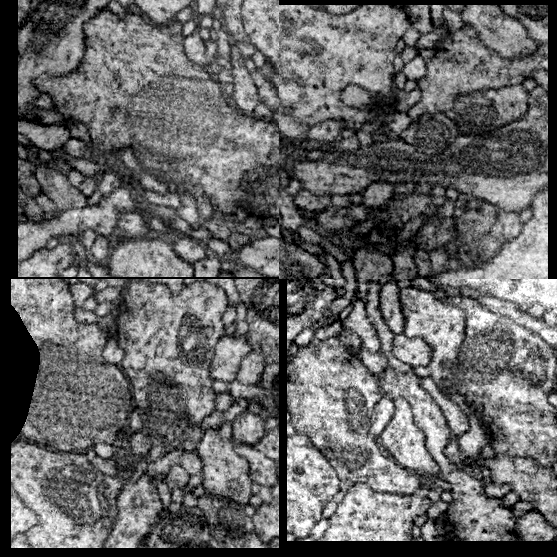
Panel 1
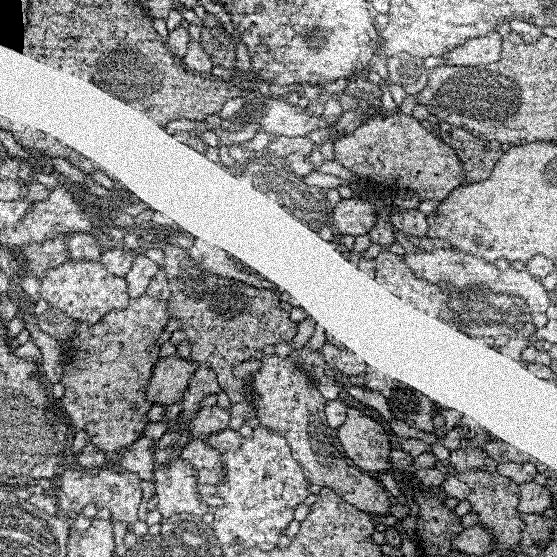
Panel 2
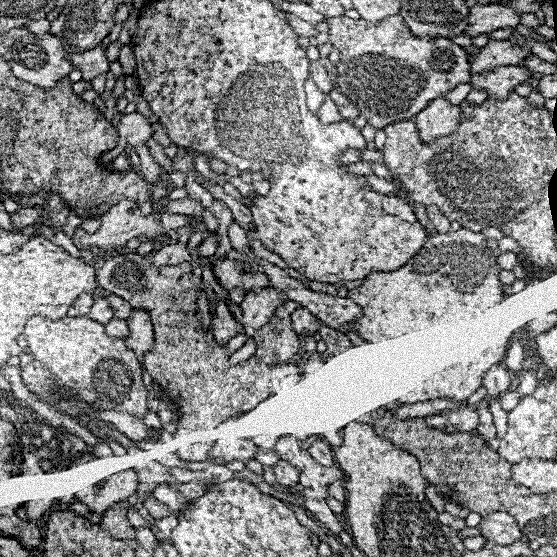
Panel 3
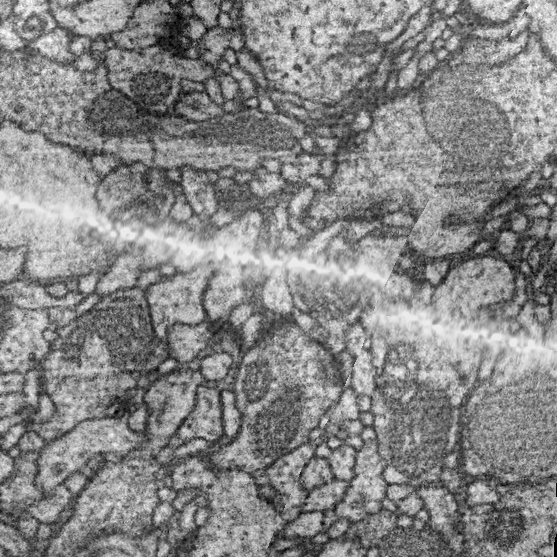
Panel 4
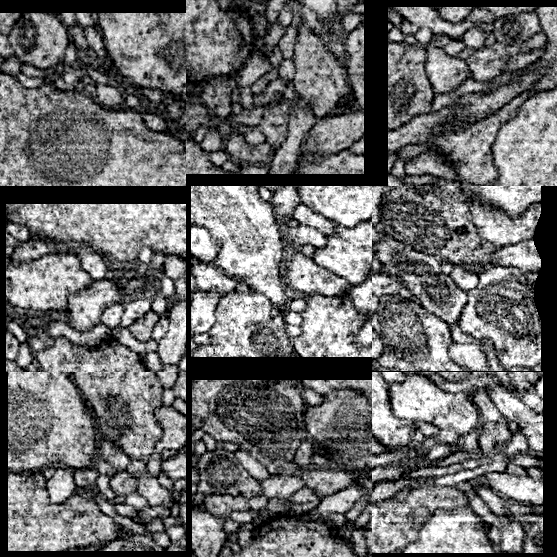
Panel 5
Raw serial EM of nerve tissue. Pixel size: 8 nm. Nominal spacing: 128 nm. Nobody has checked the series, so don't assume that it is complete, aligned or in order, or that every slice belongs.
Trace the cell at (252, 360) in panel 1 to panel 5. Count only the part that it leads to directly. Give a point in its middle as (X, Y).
(201, 315)

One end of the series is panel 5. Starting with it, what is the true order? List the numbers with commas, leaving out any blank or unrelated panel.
5, 4, 1, 2, 3

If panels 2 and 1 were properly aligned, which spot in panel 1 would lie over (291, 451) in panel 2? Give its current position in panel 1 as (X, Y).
(332, 442)

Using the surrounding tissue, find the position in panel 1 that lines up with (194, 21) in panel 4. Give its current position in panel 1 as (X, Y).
(433, 54)

